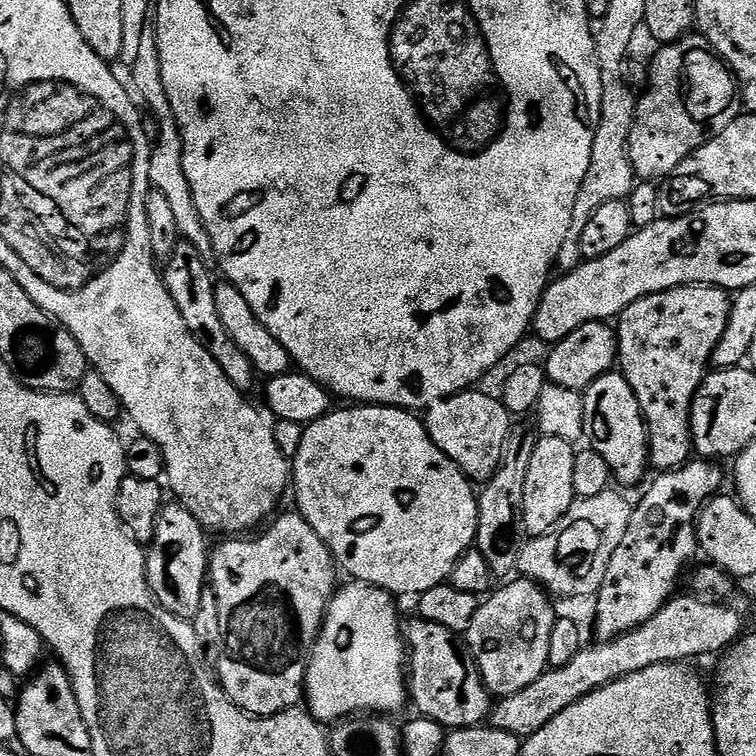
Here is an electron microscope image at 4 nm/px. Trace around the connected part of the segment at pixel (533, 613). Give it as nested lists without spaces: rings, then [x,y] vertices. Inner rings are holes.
[[[517,579],[505,588],[497,587],[481,603],[478,614],[474,614],[474,622],[470,622],[470,630],[466,634],[467,646],[476,660],[484,684],[489,693],[496,698],[518,694],[518,690],[526,690],[530,682],[534,682],[545,672],[550,654],[550,630],[554,630],[554,622],[558,618],[557,613],[552,613],[552,604],[548,601],[549,593],[543,587],[533,580]]]

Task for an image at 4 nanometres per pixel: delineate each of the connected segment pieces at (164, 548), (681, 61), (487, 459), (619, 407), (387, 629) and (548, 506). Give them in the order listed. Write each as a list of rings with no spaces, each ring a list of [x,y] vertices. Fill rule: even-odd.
[[[178,502],[165,503],[156,523],[156,533],[146,552],[148,585],[159,604],[183,620],[192,621],[194,614],[198,614],[202,590],[210,576],[210,543],[207,538],[205,528],[198,518],[194,518],[194,514],[190,514],[190,510]]]
[[[689,34],[673,44],[663,45],[659,51],[648,72],[648,89],[637,99],[636,117],[628,135],[628,157],[640,182],[660,182],[663,176],[671,177],[686,157],[713,136],[722,134],[738,115],[738,85],[728,65],[712,51],[705,36]]]
[[[480,390],[459,392],[450,398],[439,400],[437,404],[431,404],[426,409],[423,421],[434,446],[449,456],[469,480],[483,482],[498,470],[514,420],[499,398],[476,391]]]
[[[619,370],[600,376],[588,388],[583,389],[584,397],[584,435],[587,443],[610,466],[613,481],[620,484],[636,484],[650,472],[648,459],[648,427],[630,382]]]
[[[348,582],[348,585],[337,587],[333,597],[328,602],[328,610],[324,613],[324,624],[320,627],[320,633],[316,639],[316,644],[312,648],[312,656],[308,659],[308,669],[304,679],[304,700],[306,701],[307,711],[311,712],[314,719],[320,721],[325,726],[335,725],[337,722],[351,718],[357,714],[396,714],[400,707],[410,700],[410,689],[406,679],[406,640],[402,635],[402,620],[400,624],[400,612],[396,609],[398,604],[397,597],[391,592],[375,588],[369,584],[359,582]]]
[[[540,436],[526,470],[526,495],[522,498],[524,531],[529,537],[544,536],[559,526],[563,516],[578,499],[574,494],[574,458],[577,449],[573,441]]]

